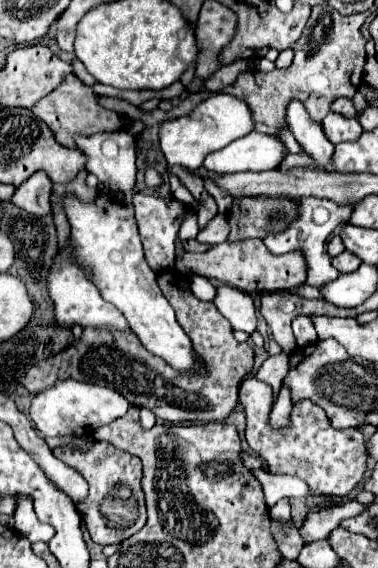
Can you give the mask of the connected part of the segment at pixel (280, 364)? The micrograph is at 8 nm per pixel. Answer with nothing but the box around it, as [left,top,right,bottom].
[256,353,289,402]

